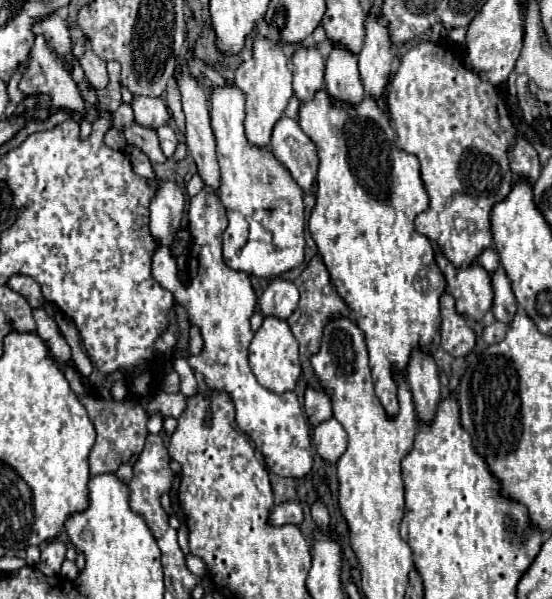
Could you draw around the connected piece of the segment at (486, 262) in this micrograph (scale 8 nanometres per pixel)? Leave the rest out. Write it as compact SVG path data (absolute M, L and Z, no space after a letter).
M488 248L488 250L484 250L482 254L480 254L480 258L478 258L478 264L488 272L488 274L492 274L496 268L498 268L498 264L500 264L500 258L498 258L498 252L494 250L494 248Z

